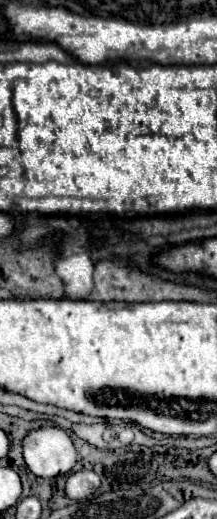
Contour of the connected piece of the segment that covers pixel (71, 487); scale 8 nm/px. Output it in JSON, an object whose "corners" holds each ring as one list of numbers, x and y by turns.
{"corners":[[81,470,81,472,69,474,67,484,65,484,65,492,73,500,85,500,99,486,101,486,101,480,99,480,99,476,93,470]]}

